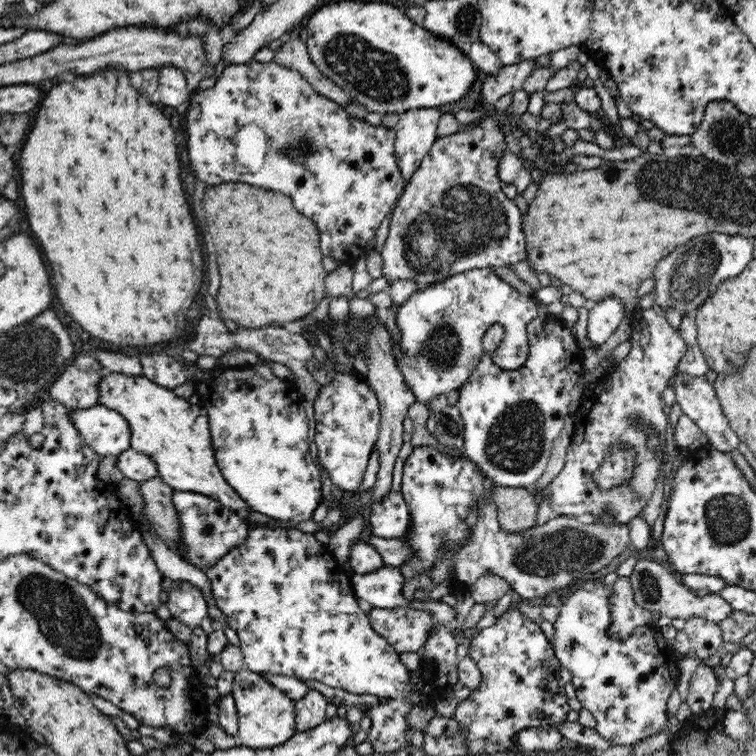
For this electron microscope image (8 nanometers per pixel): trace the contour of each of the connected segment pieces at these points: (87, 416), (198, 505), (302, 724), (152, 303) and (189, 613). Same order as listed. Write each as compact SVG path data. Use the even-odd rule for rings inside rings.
M96 405L86 409L71 410L72 423L84 443L100 457L118 457L130 446L130 423L117 410Z
M173 490L172 502L180 517L180 547L182 559L198 569L208 570L235 546L241 545L248 536L245 516L222 506L220 502L205 494Z
M310 690L304 698L295 702L297 732L306 732L326 721L328 700L318 690Z
M110 68L92 74L86 78L80 74L72 84L62 82L56 84L42 100L42 106L36 114L36 122L32 132L26 138L20 156L20 176L22 176L22 198L26 206L26 216L30 228L52 268L52 282L58 294L60 304L72 318L98 318L98 320L74 320L78 322L88 334L100 338L112 346L130 346L130 348L152 348L158 344L168 344L184 338L188 334L188 318L186 312L194 306L196 296L204 284L204 254L200 248L200 236L194 220L190 220L190 204L186 200L182 180L180 180L180 158L178 158L178 144L176 144L176 130L172 122L164 116L157 105L150 104L138 89L134 90L128 74L123 68Z
M185 580L173 582L169 590L167 606L172 617L192 629L200 626L202 618L208 614L209 607L203 591Z

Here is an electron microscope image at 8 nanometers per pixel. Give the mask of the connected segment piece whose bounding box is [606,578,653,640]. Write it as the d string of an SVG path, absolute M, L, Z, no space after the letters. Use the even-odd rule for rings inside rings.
M618 578L612 585L612 596L610 596L610 628L608 635L613 639L626 640L637 626L652 625L652 613L642 608L634 600L634 588L632 581L628 578Z

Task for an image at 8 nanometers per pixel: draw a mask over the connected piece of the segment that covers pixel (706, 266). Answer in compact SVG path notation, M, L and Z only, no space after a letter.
M704 234L700 238L694 238L692 242L686 242L684 246L676 248L672 254L668 254L662 262L658 262L654 270L654 294L655 304L666 313L669 308L676 309L676 313L684 316L696 314L702 304L718 290L718 286L730 278L736 278L749 265L753 259L754 239L744 238L742 234Z

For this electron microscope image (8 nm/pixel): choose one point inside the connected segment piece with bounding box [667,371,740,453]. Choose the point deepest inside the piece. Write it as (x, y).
(697, 398)

